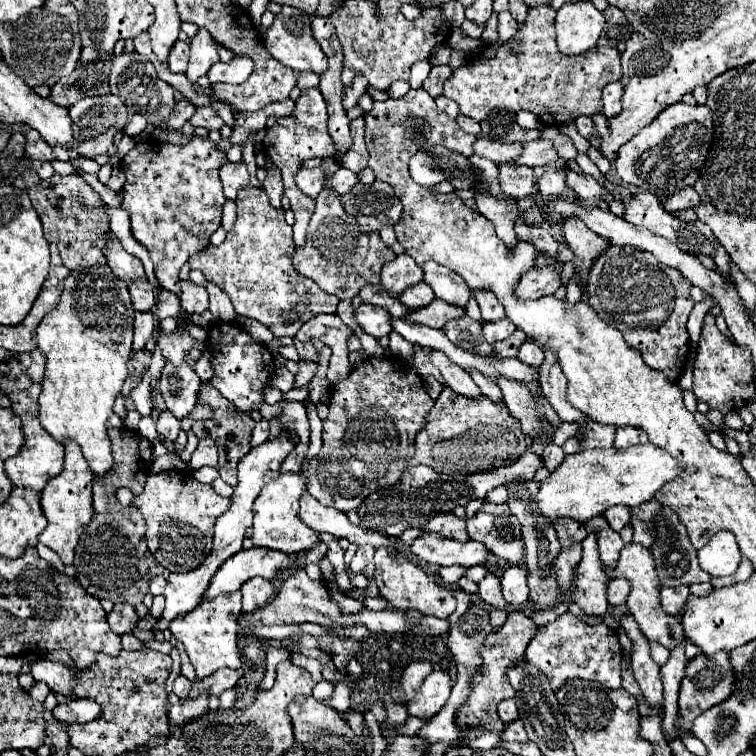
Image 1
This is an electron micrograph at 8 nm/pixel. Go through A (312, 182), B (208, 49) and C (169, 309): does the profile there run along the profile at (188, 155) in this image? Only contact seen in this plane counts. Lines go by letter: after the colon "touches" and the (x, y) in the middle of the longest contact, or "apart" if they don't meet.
A: apart
B: apart
C: touches (169, 290)

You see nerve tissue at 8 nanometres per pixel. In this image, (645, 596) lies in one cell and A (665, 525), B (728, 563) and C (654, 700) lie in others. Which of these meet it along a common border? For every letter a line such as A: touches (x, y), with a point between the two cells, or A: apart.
A: touches (655, 567)
B: apart
C: touches (637, 623)

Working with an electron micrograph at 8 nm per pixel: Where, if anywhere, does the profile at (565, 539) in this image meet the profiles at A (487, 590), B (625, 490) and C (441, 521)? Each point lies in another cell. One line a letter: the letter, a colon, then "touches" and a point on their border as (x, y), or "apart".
A: apart
B: touches (568, 518)
C: apart

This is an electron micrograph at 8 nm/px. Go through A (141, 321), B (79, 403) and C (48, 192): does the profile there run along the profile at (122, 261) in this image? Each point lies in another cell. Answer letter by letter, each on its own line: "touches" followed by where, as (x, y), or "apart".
A: apart
B: touches (116, 275)
C: touches (104, 247)

